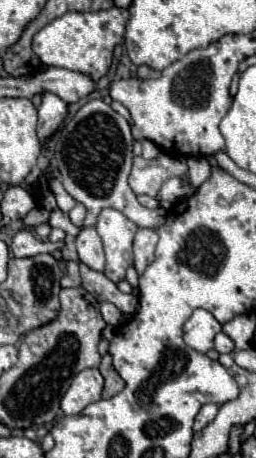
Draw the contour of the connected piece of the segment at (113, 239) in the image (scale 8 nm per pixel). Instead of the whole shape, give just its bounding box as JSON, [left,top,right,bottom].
[95,209,139,283]

